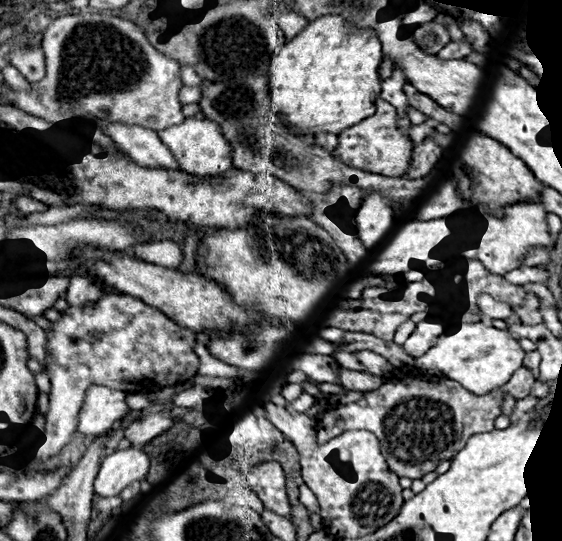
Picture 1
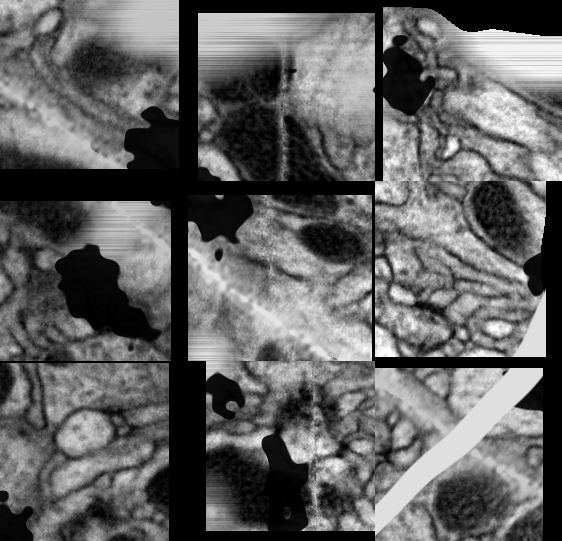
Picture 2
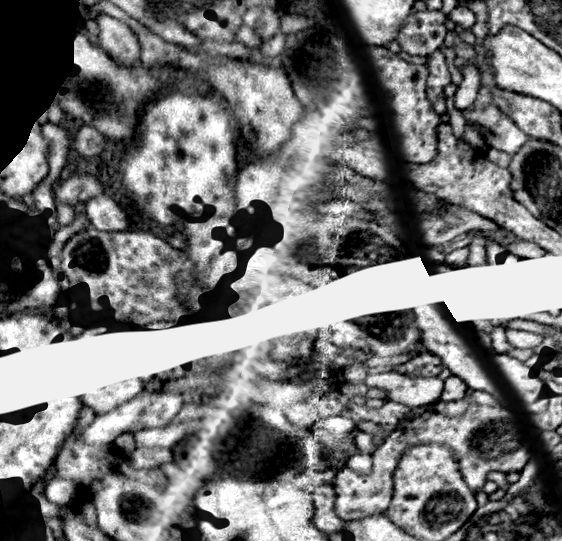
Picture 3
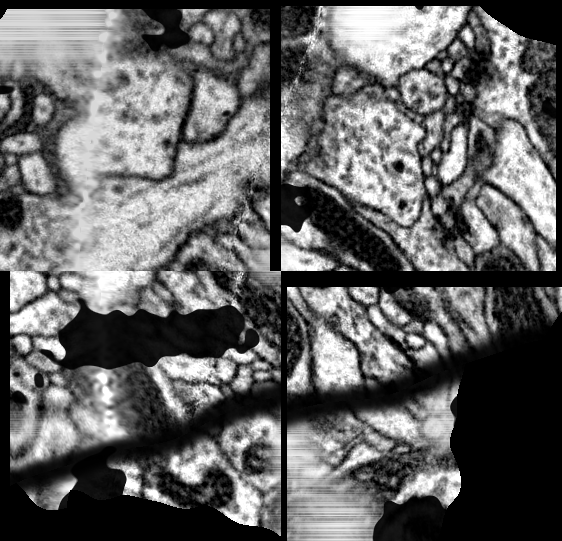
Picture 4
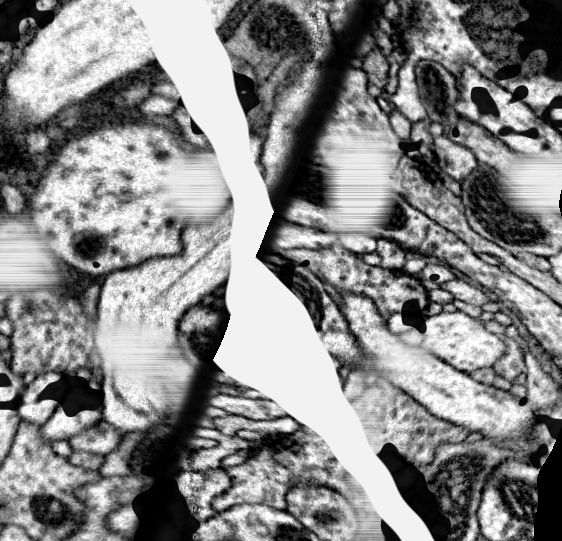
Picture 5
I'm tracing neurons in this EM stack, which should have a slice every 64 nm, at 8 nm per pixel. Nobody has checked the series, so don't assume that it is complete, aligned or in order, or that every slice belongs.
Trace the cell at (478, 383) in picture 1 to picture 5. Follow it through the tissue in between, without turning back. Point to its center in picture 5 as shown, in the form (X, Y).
(455, 337)

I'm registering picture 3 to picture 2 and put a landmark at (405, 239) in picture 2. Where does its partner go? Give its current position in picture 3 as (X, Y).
(424, 199)

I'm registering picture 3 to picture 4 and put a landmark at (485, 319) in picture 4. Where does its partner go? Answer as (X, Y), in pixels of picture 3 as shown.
(523, 204)

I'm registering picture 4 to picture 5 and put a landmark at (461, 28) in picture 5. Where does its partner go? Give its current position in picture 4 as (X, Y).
(525, 96)

